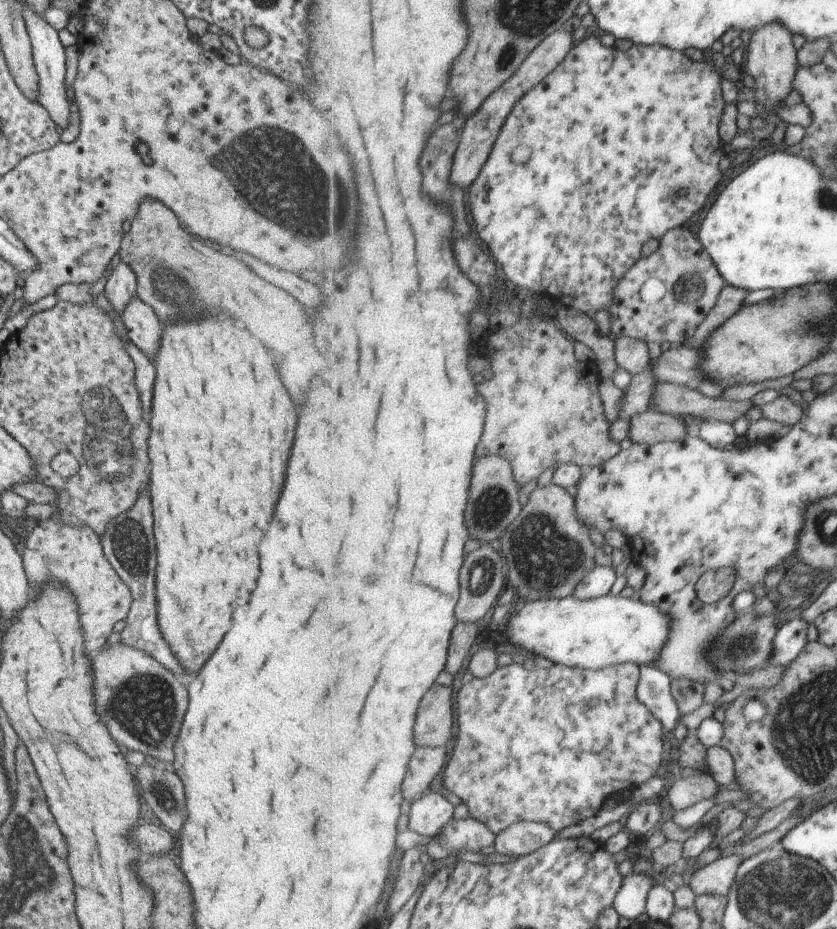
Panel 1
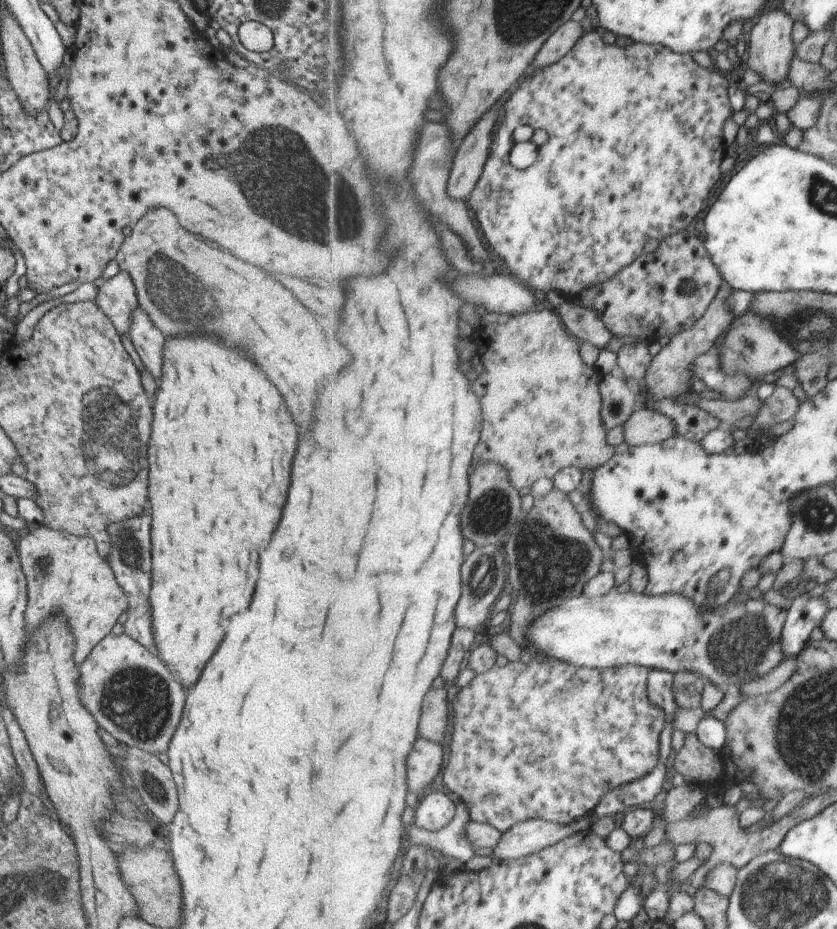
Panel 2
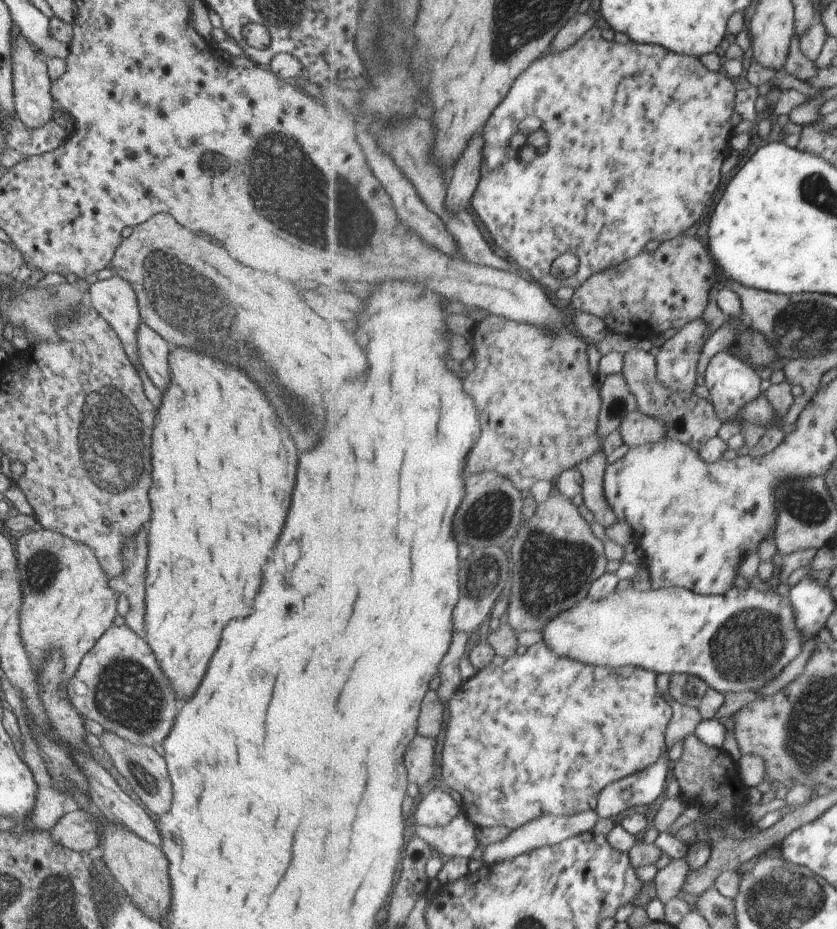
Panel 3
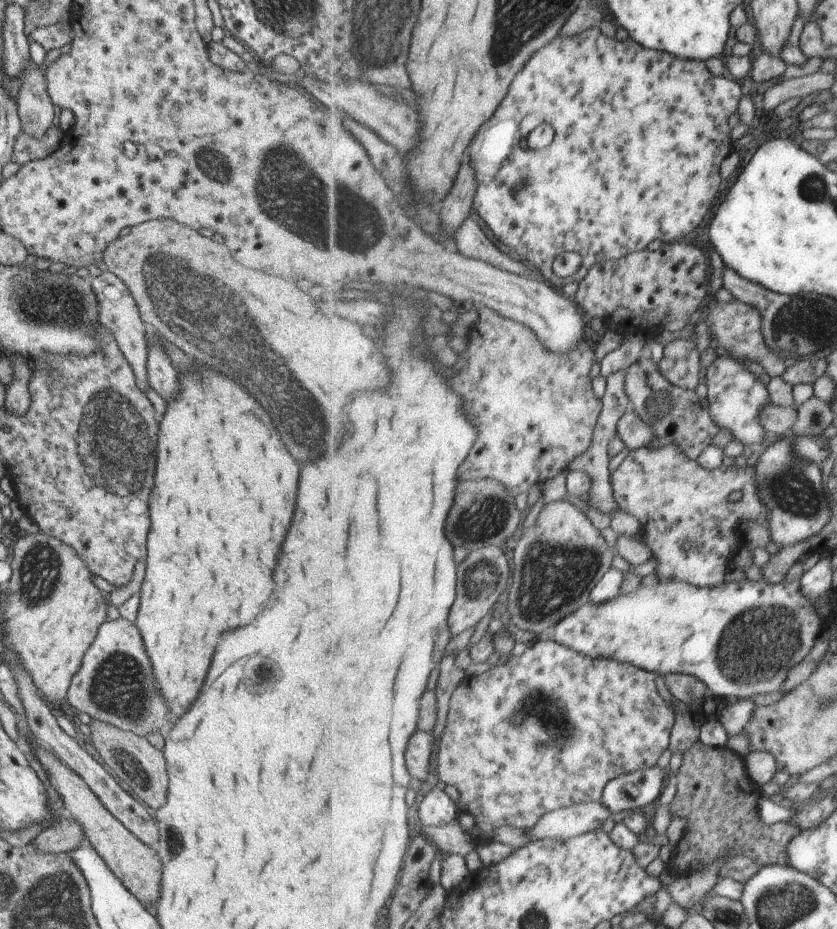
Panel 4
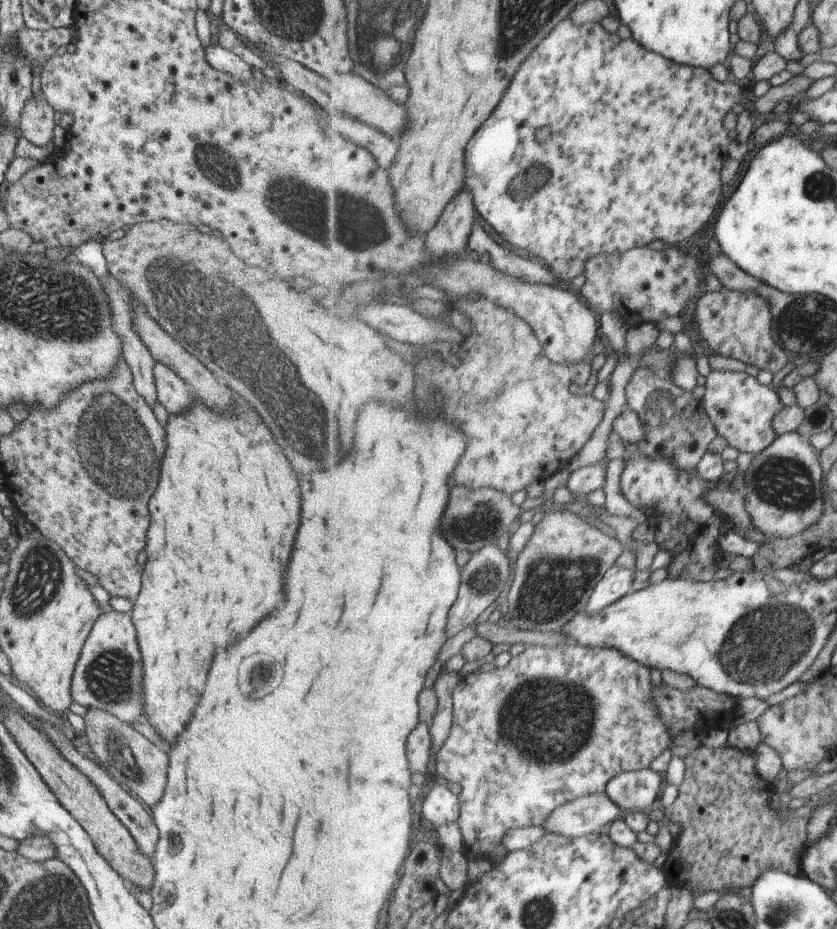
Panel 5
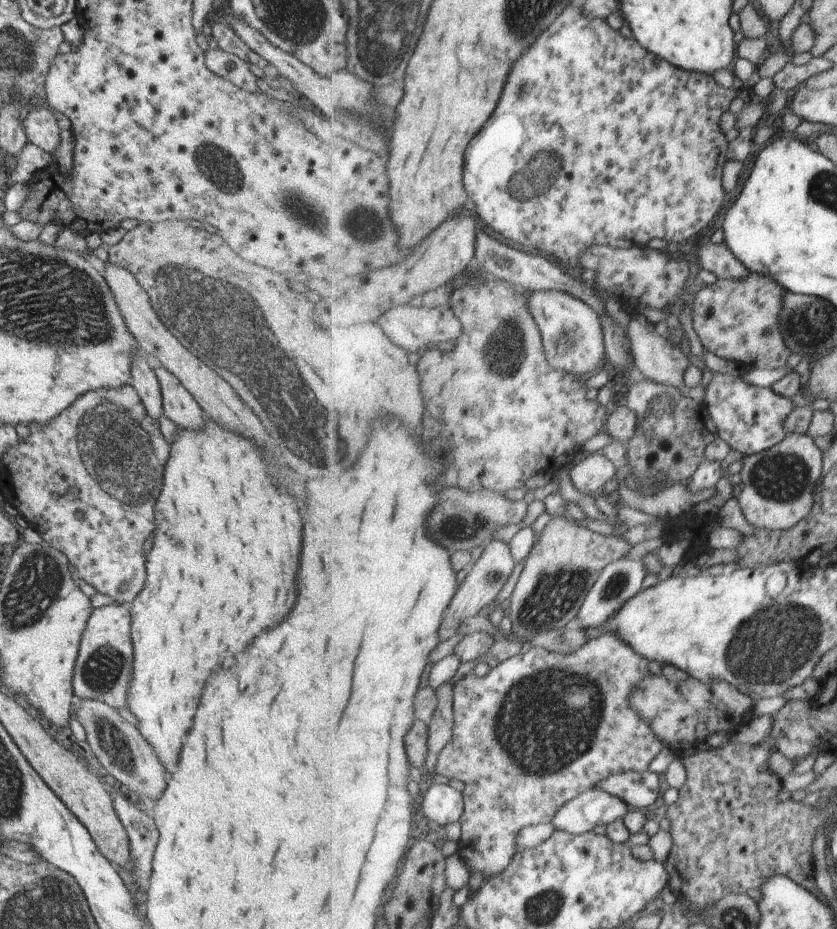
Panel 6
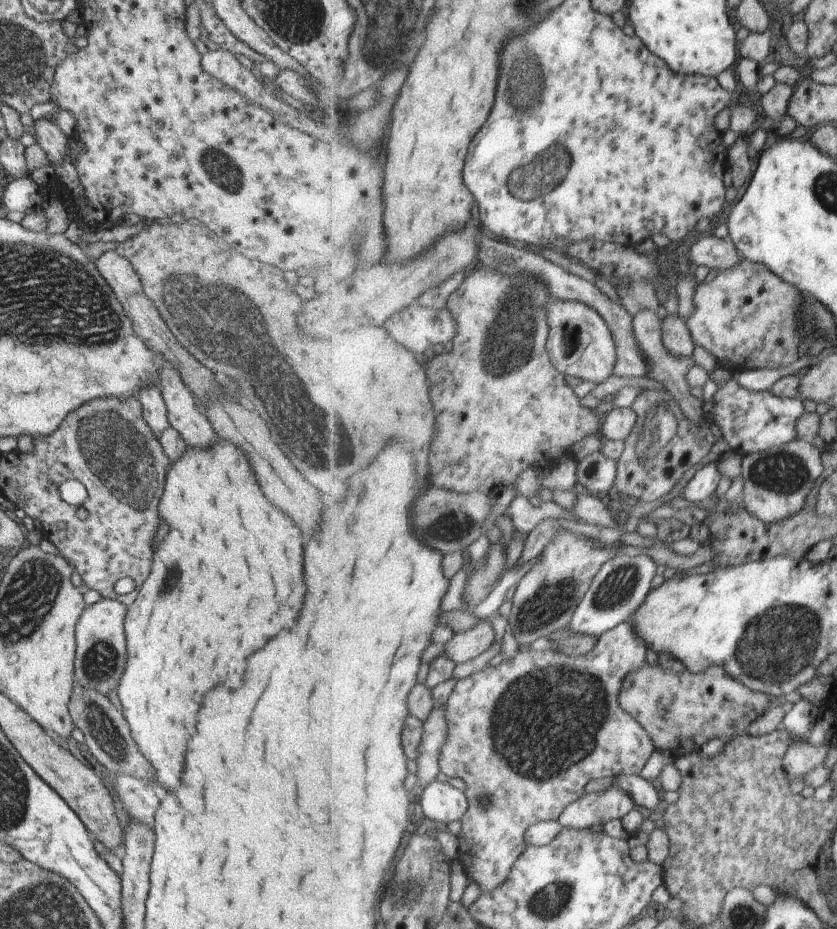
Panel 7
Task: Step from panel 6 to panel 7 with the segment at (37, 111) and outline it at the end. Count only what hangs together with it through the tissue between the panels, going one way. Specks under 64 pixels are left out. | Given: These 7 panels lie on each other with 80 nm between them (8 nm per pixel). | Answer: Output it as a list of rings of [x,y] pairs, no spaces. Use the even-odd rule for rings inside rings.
[[[41,117],[33,121],[33,126],[29,132],[34,137],[34,142],[47,155],[51,166],[61,163],[67,140],[55,122],[47,117]]]

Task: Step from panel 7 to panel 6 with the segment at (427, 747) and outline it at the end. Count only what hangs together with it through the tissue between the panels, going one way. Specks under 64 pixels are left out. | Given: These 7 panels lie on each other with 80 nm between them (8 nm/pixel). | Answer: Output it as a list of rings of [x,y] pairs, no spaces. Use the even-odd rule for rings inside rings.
[[[451,681],[440,686],[438,692],[438,707],[430,722],[430,745],[428,759],[424,766],[424,774],[433,776],[436,764],[443,749],[451,742],[454,735],[454,686]]]

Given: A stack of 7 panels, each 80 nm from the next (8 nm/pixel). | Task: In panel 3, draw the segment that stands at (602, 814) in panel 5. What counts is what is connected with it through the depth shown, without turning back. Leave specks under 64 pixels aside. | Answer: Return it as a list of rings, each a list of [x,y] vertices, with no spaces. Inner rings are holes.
[[[596,810],[575,814],[575,816],[557,816],[557,818],[555,818],[555,816],[543,816],[543,818],[533,820],[533,822],[527,822],[527,824],[521,826],[519,830],[511,831],[511,834],[505,840],[485,847],[482,856],[483,862],[487,865],[513,860],[518,856],[533,852],[535,849],[561,844],[564,840],[570,839],[571,837],[577,837],[580,834],[592,832],[600,817],[596,813]]]

